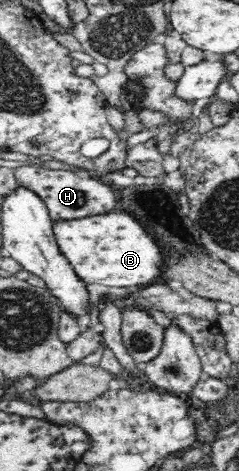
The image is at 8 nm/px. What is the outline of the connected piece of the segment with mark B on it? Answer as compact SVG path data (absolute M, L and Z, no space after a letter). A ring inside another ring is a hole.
M111 210L105 214L77 220L61 220L53 226L59 249L87 284L105 286L147 287L160 282L165 274L162 247L147 232L147 228L125 210Z

